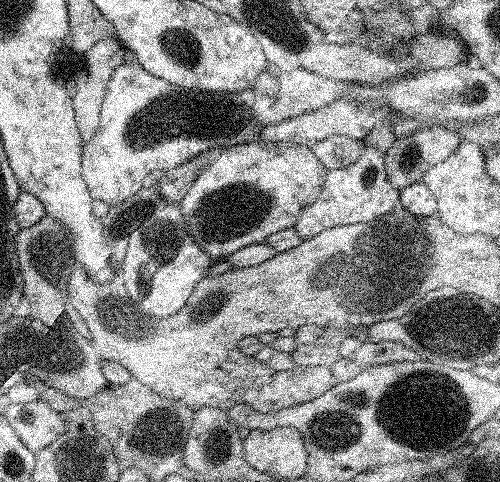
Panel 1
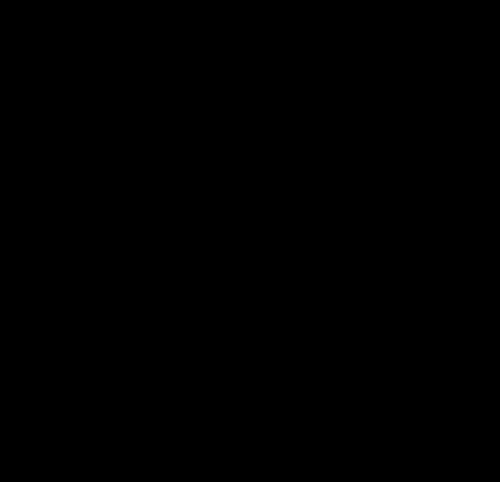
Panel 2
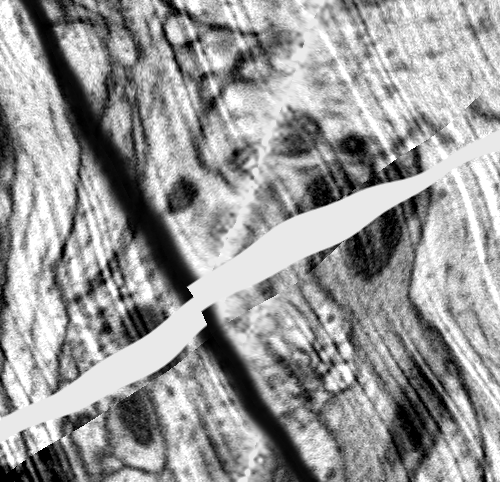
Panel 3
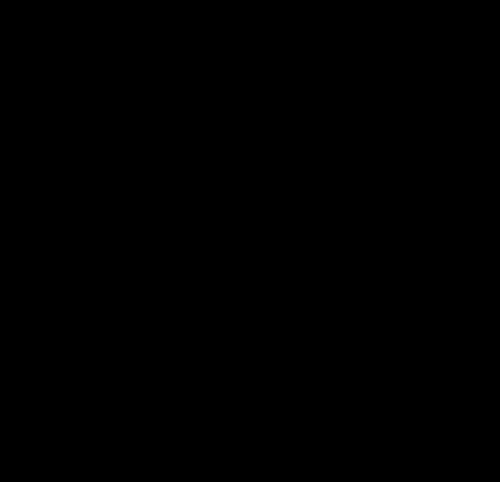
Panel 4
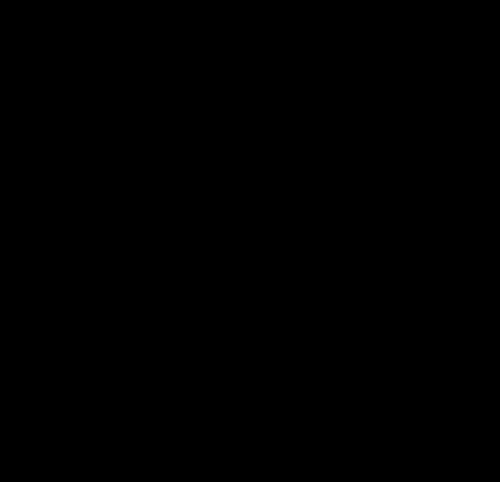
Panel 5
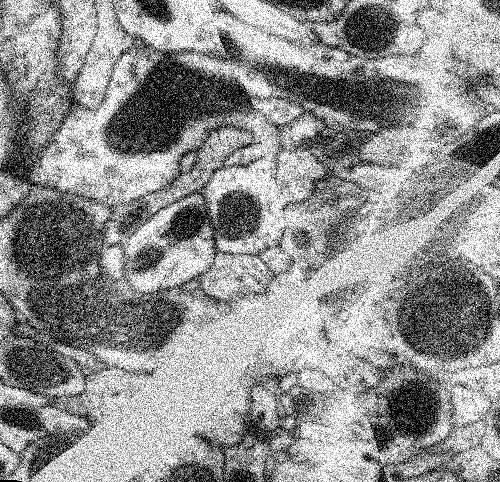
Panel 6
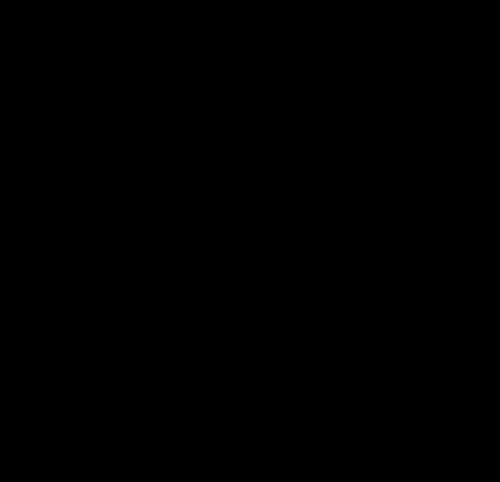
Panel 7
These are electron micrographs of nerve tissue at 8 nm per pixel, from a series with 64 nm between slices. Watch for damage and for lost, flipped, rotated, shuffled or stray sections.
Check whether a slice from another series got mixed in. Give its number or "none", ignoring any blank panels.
3

